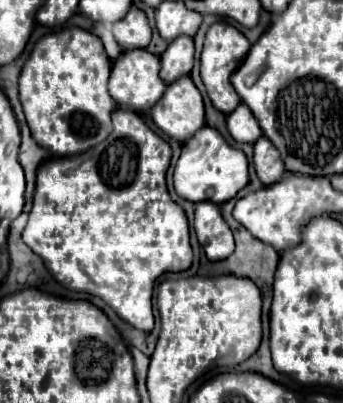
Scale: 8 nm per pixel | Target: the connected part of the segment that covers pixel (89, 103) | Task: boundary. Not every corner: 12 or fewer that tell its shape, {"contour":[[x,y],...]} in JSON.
{"contour":[[79,27],[19,75],[33,139],[85,153],[113,131],[111,61]]}

